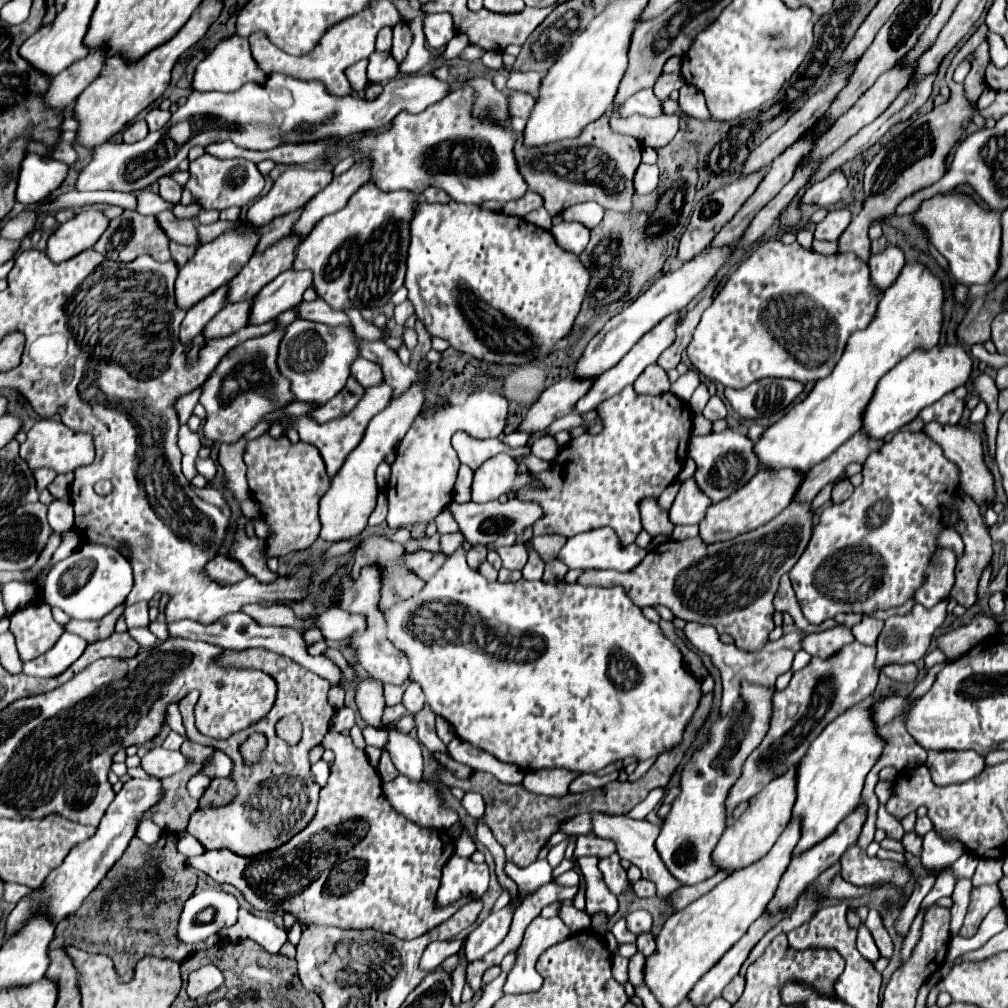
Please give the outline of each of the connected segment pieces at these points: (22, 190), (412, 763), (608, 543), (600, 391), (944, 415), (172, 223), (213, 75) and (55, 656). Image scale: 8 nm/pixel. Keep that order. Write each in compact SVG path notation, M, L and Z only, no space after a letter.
M25 154L17 180L17 200L23 204L43 202L65 180L67 166L39 154Z
M389 726L387 732L389 742L385 748L389 750L399 774L407 776L411 782L423 782L423 756L419 742L407 734L401 734L395 726Z
M597 528L567 540L557 558L569 568L629 572L643 556L647 556L645 548L637 544L623 546L611 528Z
M671 314L671 316L667 316L661 324L657 324L653 330L649 330L649 332L639 340L639 344L635 344L635 348L631 348L631 352L627 352L627 356L625 356L619 364L615 364L615 368L603 372L603 376L599 376L599 380L593 380L589 392L575 404L575 408L581 408L581 414L583 414L583 412L589 412L589 410L597 408L603 400L607 400L607 398L619 394L627 384L633 384L633 382L637 380L637 376L639 376L649 364L655 364L657 358L659 358L659 354L661 354L667 346L671 346L671 342L675 340L677 318L679 318L677 314Z
M959 386L951 390L947 396L943 396L943 400L937 400L933 406L923 408L919 416L923 418L925 424L933 422L935 418L939 424L957 424L965 408L965 394L967 394L965 386Z
M165 210L161 214L157 214L157 220L161 224L161 228L167 232L167 236L171 240L175 240L177 244L187 244L187 246L201 246L199 242L199 232L193 220L179 220L175 218L175 214L171 210Z
M229 36L221 40L211 54L197 66L193 76L193 90L219 90L219 92L235 92L247 82L265 82L265 72L255 64L255 58L251 56L251 46L247 38L241 36Z
M65 632L55 648L45 652L43 656L37 656L35 660L23 662L23 674L27 676L39 676L39 678L51 678L61 672L65 672L87 648L87 642L83 642L79 636Z

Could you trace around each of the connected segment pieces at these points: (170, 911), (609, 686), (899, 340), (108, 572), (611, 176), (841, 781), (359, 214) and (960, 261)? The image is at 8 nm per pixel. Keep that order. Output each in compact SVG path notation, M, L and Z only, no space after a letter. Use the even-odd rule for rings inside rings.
M165 832L153 846L133 838L115 868L107 872L99 886L87 896L83 906L63 920L67 922L67 928L61 930L61 924L57 926L51 948L61 948L65 944L85 948L95 942L91 938L115 938L110 940L110 952L106 955L115 962L119 982L131 980L133 968L143 956L173 958L183 962L193 952L209 950L220 941L218 935L213 935L198 946L189 948L187 944L175 940L175 924L181 912L179 905L184 905L194 894L197 881L197 875L185 864L185 856L175 848L175 834Z
M457 550L457 552L455 552L455 554L451 554L451 556L449 556L449 558L447 558L447 562L445 562L445 564L443 564L443 568L441 568L441 570L439 570L439 572L437 572L437 574L435 574L435 576L433 576L433 580L431 580L431 582L427 582L427 584L425 584L425 588L423 588L423 590L421 590L421 592L419 592L419 594L417 594L417 596L413 596L413 598L411 598L411 600L407 600L407 602L401 602L401 604L397 604L397 606L395 606L395 608L391 608L391 610L385 610L385 618L387 618L387 638L389 638L389 640L391 640L391 642L393 642L393 644L395 644L395 646L397 646L397 648L399 648L399 650L401 650L401 652L405 652L405 654L407 654L407 658L409 658L409 660L411 660L411 676L413 676L413 680L415 680L415 682L419 682L419 684L421 684L421 688L423 688L423 692L425 692L425 696L427 696L427 702L429 702L429 704L431 704L431 708L433 708L433 712L435 712L435 714L437 714L437 716L441 716L441 718L445 718L445 720L447 720L447 722L449 722L449 724L451 724L451 726L453 726L453 728L455 728L455 734L457 734L457 736L459 736L459 738L461 738L461 740L465 740L465 742L469 742L469 744L473 744L473 746L477 746L477 748L481 748L481 750L485 750L485 752L489 752L489 754L493 754L493 756L495 756L495 758L499 758L499 760L501 760L501 762L509 762L509 764L515 764L515 766L519 766L519 768L521 768L521 770L541 770L541 768L565 768L565 770L571 770L571 772L589 772L589 774L595 774L595 772L597 772L597 770L601 770L601 768L605 768L605 766L607 766L607 764L613 764L613 762L617 762L617 760L625 760L625 758L635 758L635 760L637 760L637 762L641 762L641 760L647 760L647 758L657 758L657 756L661 756L661 754L663 754L663 752L667 752L667 748L675 748L675 744L679 744L679 742L681 742L681 740L683 740L683 732L685 732L685 728L687 728L687 724L689 724L689 722L691 722L691 718L693 718L693 714L695 714L695 710L697 710L697 708L699 708L699 700L701 700L701 696L703 696L703 694L701 694L701 682L699 682L699 680L697 680L697 678L695 678L695 676L693 676L693 674L691 674L691 672L689 672L689 670L687 670L687 666L685 666L685 662L683 662L683 656L681 656L681 652L679 652L679 648L677 648L677 646L675 646L675 644L673 644L673 642L671 642L671 640L669 640L669 638L667 638L667 636L665 636L665 634L663 634L663 632L661 632L661 628L659 628L659 624L655 624L655 622L651 622L651 620L647 620L647 618L645 618L645 616L643 616L643 612L641 612L641 610L639 610L639 608L637 608L637 606L635 606L635 604L633 604L633 602L631 602L631 600L629 600L629 598L627 598L627 594L625 594L625 592L623 592L623 588L621 588L621 586L619 586L619 588L597 588L597 586L581 586L581 584L577 584L577 582L575 582L575 584L567 584L567 582L561 582L561 584L545 584L545 582L541 582L541 580L535 580L535 582L529 582L529 580L525 580L525 578L521 578L521 580L519 580L519 582L507 582L507 584L501 584L501 582L487 582L487 580L485 580L485 578L483 578L483 576L481 576L481 574L479 574L479 572L477 572L477 570L471 570L471 568L469 568L469 566L467 566L467 562L465 562L465 550ZM459 606L461 606L461 608L465 608L465 610L467 610L467 612L471 612L471 614L473 614L473 618L475 618L475 624L473 624L473 630L471 630L471 634L469 634L469 630L465 630L465 632L463 632L463 630L459 630L459 634L461 634L461 638L459 638L459 640L457 640L457 638L453 638L453 640L455 640L455 642L449 642L449 640L447 640L447 636L445 636L445 626L441 626L441 628L439 628L439 616L445 616L445 614L441 614L441 610L443 610L443 612L445 612L445 608L459 608Z
M907 264L895 284L885 290L871 324L851 336L835 370L827 378L815 382L807 398L801 404L793 404L793 408L771 424L755 442L759 470L771 468L771 472L777 472L781 468L791 468L807 474L851 438L861 428L863 408L871 400L877 382L911 352L919 348L929 350L939 342L943 320L941 306L941 280L921 264Z
M83 542L75 554L51 566L43 582L43 600L61 608L77 620L99 620L113 608L121 606L133 588L133 572L129 562L109 546Z
M601 116L583 128L577 138L561 140L537 148L525 148L519 138L515 144L515 156L519 172L523 174L529 190L545 198L545 210L551 216L563 214L569 206L579 202L597 202L605 210L631 212L633 210L633 176L641 164L643 146L633 136L613 134L609 130L609 118Z
M869 696L855 708L849 708L839 718L835 718L823 730L823 734L815 738L807 756L803 756L803 760L797 764L797 800L793 804L791 818L799 820L801 838L793 850L793 856L811 850L823 838L831 836L839 822L859 804L865 776L877 762L883 748L883 740L875 734L875 724L871 722L871 700L875 700L875 696Z
M367 182L363 184L347 202L345 208L341 208L339 212L335 214L329 214L325 216L323 220L317 222L317 226L311 230L311 234L299 244L297 248L297 256L295 256L295 264L293 264L293 270L309 270L313 274L313 288L315 292L333 308L333 310L347 310L347 308L371 308L371 310L379 310L383 308L389 298L395 294L397 288L403 286L403 278L405 278L405 260L407 260L407 246L409 246L409 222L413 218L413 210L415 210L415 204L417 204L417 196L413 192L407 192L407 190L399 190L399 192L381 192L373 182Z
M937 194L913 212L913 222L921 226L931 244L947 258L949 274L965 286L987 284L999 266L1001 214L985 210L967 194Z

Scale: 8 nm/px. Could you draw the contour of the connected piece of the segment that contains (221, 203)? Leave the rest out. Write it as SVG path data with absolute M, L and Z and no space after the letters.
M203 154L191 162L191 178L185 184L191 196L201 202L205 210L225 210L229 206L247 206L249 202L257 200L263 192L265 178L257 170L257 164L243 160L243 158L233 158L233 160L221 160L211 154Z

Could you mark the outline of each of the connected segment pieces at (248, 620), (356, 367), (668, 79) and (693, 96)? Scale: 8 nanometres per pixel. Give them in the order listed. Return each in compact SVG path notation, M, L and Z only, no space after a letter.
M235 612L235 614L229 614L229 616L223 616L223 618L219 618L217 622L209 624L209 626L203 626L203 624L195 622L195 620L179 620L179 622L169 624L169 632L171 632L173 638L201 640L201 642L207 642L207 644L215 644L219 648L237 648L237 650L243 650L243 648L267 648L267 650L273 650L273 652L277 652L281 656L287 656L287 658L295 660L303 668L307 668L307 670L315 672L317 676L329 680L333 686L341 684L341 670L331 660L327 660L325 656L311 656L307 652L305 640L293 628L263 626L245 612Z
M358 356L351 364L351 376L355 376L359 380L359 384L363 384L365 388L383 384L383 370L379 368L379 364L361 356Z
M661 74L653 90L661 100L667 100L669 94L675 90L675 74Z
M685 84L679 90L679 106L681 106L681 112L685 112L687 116L691 116L695 120L709 120L711 118L707 104L705 104L705 96L697 86Z

